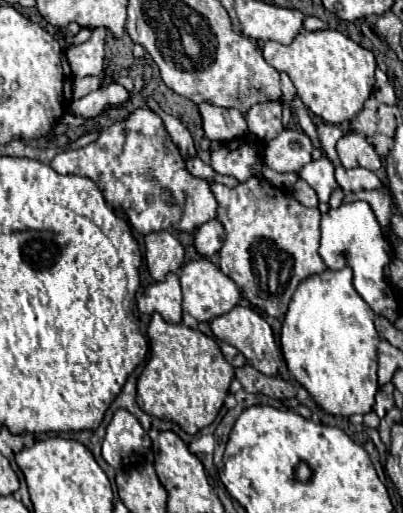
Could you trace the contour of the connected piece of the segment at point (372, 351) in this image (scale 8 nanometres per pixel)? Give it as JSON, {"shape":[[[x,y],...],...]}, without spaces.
{"shape":[[[350,267],[338,269],[338,271],[326,269],[320,275],[312,275],[304,279],[294,291],[294,297],[284,315],[282,333],[280,333],[280,347],[290,375],[312,395],[312,399],[326,413],[340,415],[340,417],[350,417],[354,413],[364,415],[372,411],[374,395],[378,391],[376,369],[378,369],[379,340],[379,335],[374,329],[374,311],[356,293],[352,285]]]}

